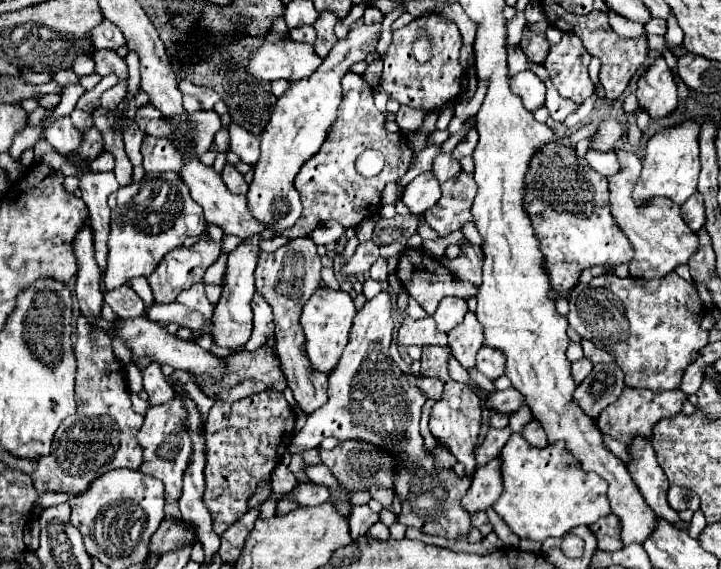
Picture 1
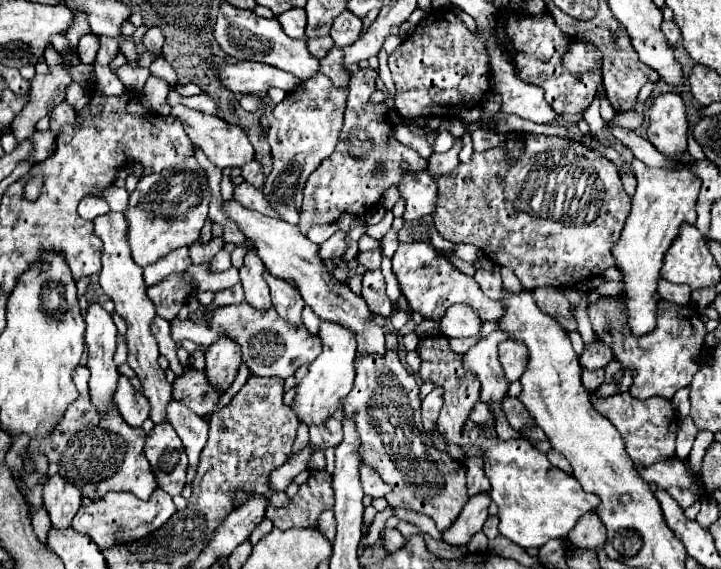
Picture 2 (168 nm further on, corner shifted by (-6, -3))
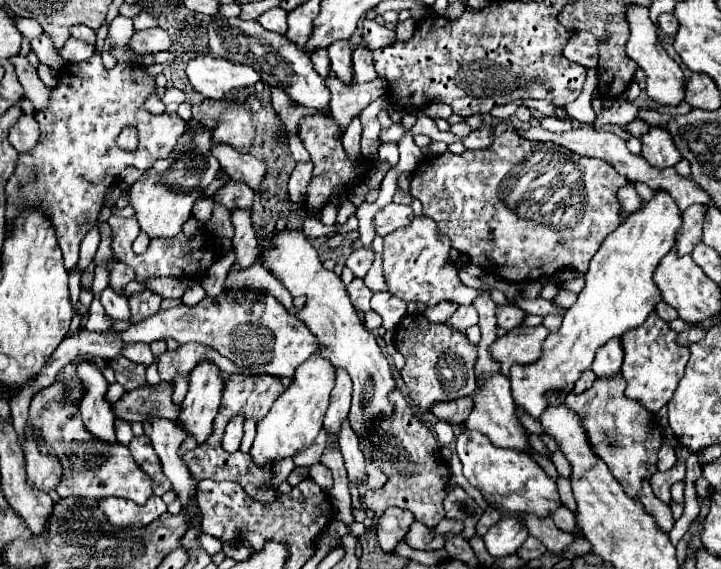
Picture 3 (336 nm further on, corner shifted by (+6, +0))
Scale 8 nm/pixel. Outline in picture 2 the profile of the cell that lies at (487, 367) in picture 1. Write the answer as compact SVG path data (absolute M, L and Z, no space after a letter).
M514 340L500 342L498 358L500 358L502 370L504 370L504 376L508 378L508 382L518 380L526 366L526 348Z

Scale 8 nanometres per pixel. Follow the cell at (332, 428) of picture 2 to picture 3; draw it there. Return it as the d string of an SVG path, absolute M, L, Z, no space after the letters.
M320 433L320 435L316 437L316 441L312 443L312 447L308 447L306 451L296 453L294 463L296 463L298 467L312 467L312 465L320 463L320 457L322 457L324 447L326 447L326 433Z

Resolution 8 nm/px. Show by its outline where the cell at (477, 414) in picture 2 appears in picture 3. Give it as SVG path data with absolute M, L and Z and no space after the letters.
M470 397L456 399L452 403L434 403L432 405L432 413L438 419L442 419L442 421L446 421L450 425L462 423L470 415L470 409L472 409L472 399Z

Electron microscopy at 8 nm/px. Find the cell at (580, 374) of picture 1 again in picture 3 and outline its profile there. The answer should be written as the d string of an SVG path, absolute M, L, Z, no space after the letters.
M588 369L588 371L584 371L584 375L578 379L578 383L574 385L574 393L582 393L582 391L586 391L592 383L596 381L596 375L594 375L594 371L592 369Z

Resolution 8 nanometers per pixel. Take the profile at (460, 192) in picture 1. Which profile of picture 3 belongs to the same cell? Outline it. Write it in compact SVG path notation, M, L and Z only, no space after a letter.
M500 121L496 127L494 127L494 143L490 145L490 149L484 149L484 151L464 151L462 155L454 155L450 151L444 151L442 155L428 155L420 161L420 165L414 169L412 173L412 181L410 181L410 195L416 197L420 203L422 203L422 209L424 209L424 215L432 217L438 225L438 229L450 237L452 241L452 247L470 259L470 263L482 267L486 273L494 273L510 283L520 283L520 281L538 281L540 277L552 277L558 269L562 267L572 267L572 269L578 269L580 273L584 273L588 269L588 263L590 259L594 257L594 253L598 251L600 243L622 223L620 221L620 205L618 205L618 199L616 199L616 191L620 187L624 187L628 183L628 179L624 179L624 176L616 175L616 171L612 171L612 167L608 167L608 163L600 161L600 159L588 159L588 157L582 157L582 155L576 155L556 143L532 143L532 141L526 141L522 137L518 137L512 129L512 125L508 125L506 121Z

